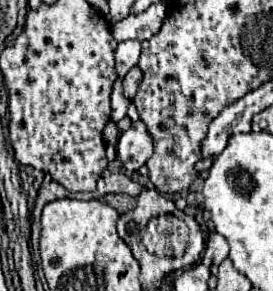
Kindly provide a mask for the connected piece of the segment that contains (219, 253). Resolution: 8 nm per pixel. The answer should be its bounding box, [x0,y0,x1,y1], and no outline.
[201,233,229,267]

